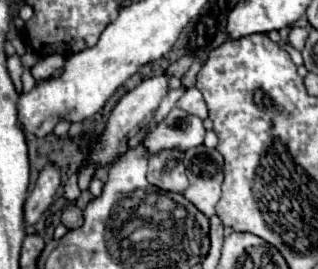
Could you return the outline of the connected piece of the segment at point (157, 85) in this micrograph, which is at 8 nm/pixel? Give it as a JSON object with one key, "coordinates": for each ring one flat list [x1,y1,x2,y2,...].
{"coordinates":[[168,74,152,76,152,78,142,80,134,90,130,90,128,94,124,94,124,96,120,98,120,102,116,104,116,108,112,110,112,114,110,114,110,118,108,118,108,124,106,124,106,130,102,132,100,144,98,144,96,150,88,156,90,164,80,170,78,185,81,191,88,189,90,178,94,176,94,172,96,172,100,166,110,164,114,156,120,156,120,154,126,152,128,140,136,138,138,132,140,132,140,136,142,136,142,134,148,130,148,126,150,126,150,122,152,122,152,118,154,118,154,114,156,114,156,110,158,110,158,106,160,106,160,102,162,102,162,98,164,98,166,92,168,92,168,82,170,82,170,76,168,76]]}

